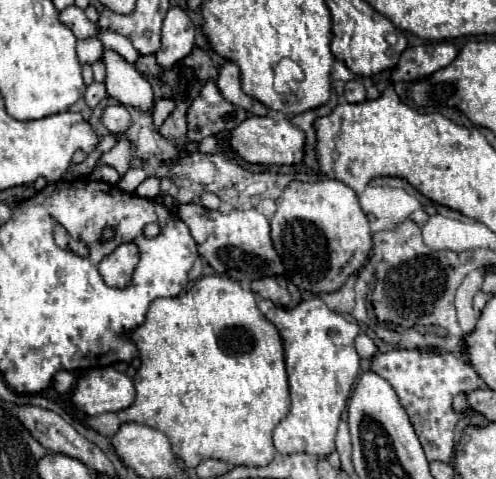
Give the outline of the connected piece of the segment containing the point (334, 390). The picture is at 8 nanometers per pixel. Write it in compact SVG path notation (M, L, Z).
M319 298L303 300L295 308L275 306L271 300L259 300L257 306L281 334L287 378L289 378L289 394L291 394L289 414L273 430L273 446L279 454L307 452L307 454L327 458L335 450L335 434L337 434L337 426L341 420L341 412L347 406L347 398L351 394L351 384L355 382L359 368L361 368L361 358L355 350L355 338L361 334L361 326L357 322L349 322L341 314L329 310L323 304L323 300L319 300Z

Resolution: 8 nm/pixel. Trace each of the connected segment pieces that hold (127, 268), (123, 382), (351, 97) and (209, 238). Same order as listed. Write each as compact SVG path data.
M121 244L111 256L107 256L99 264L99 272L109 286L123 288L131 280L131 272L139 260L139 252L135 244Z
M111 366L93 368L77 380L71 400L89 416L119 412L133 404L135 386L131 378Z
M349 80L345 84L345 98L347 102L355 104L355 102L363 102L365 100L365 86L359 80Z
M179 204L177 216L189 226L199 254L211 264L211 268L233 280L257 280L265 276L283 276L285 266L281 256L273 248L269 220L257 210L233 210L221 214L219 210L207 210L199 204Z

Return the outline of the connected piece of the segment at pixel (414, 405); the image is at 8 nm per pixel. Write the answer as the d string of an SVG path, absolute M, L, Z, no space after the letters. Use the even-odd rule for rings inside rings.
M397 350L397 352L375 354L371 362L371 370L377 372L381 378L385 378L397 392L399 402L403 410L407 412L415 428L415 434L425 450L425 456L429 460L451 462L451 452L455 444L453 430L459 418L463 416L463 414L453 412L451 402L453 402L453 396L459 392L465 392L465 388L479 388L477 372L461 356L451 356L441 350L439 352Z

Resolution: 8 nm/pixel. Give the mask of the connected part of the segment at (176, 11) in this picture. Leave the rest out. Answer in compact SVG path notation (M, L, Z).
M171 8L163 22L161 48L155 58L163 70L169 70L175 62L185 58L195 44L195 26L181 8Z

